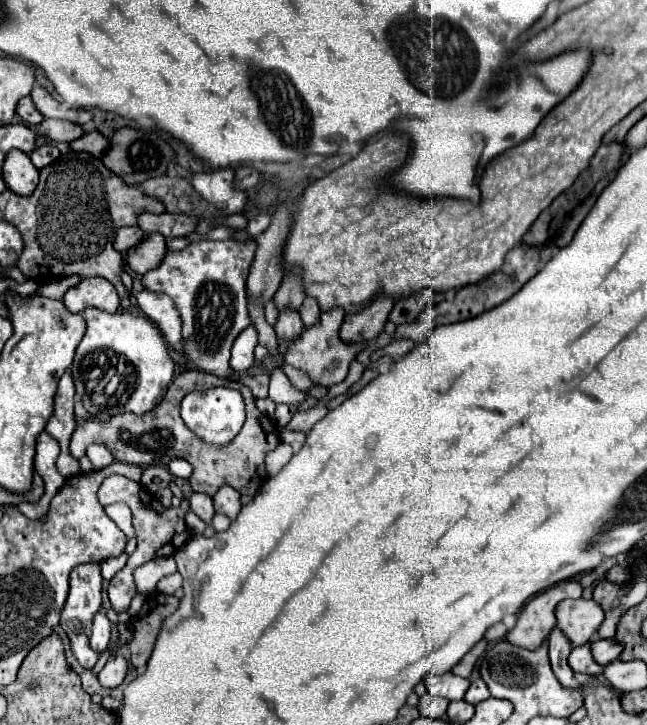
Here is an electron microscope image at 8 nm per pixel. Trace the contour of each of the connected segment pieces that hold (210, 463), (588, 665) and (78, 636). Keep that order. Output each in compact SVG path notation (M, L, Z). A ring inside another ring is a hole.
M187 370L173 379L167 395L155 409L151 409L143 415L133 415L131 411L127 411L127 413L113 415L109 421L85 421L83 425L79 425L71 437L71 447L69 447L71 455L81 459L85 455L85 449L91 443L101 443L111 451L111 455L117 461L133 463L139 467L147 467L147 465L165 467L173 459L185 459L193 465L193 475L189 477L193 491L201 491L201 493L207 493L213 497L221 485L231 485L241 495L255 495L259 491L259 487L265 483L265 479L263 479L265 457L269 451L273 451L279 445L279 435L277 435L275 421L271 417L263 415L255 407L249 387L245 387L239 381L219 379L219 377L213 377L207 373ZM208 387L233 387L243 395L243 401L247 405L247 419L245 419L243 429L225 447L213 447L213 445L207 447L207 443L197 439L187 429L187 425L183 423L183 419L179 415L179 403L181 403L183 395L187 395L193 389L207 389Z
M589 643L581 645L581 647L573 647L571 655L569 655L569 667L575 673L589 673L589 675L601 675L603 667L599 663L595 663L595 659L591 657L591 649Z
M89 563L89 565L79 565L71 571L71 583L69 583L69 597L65 601L65 607L61 611L61 627L67 633L67 637L71 639L71 649L77 657L77 661L85 667L91 669L97 659L99 653L95 653L89 647L89 635L91 635L91 621L93 615L99 611L101 607L101 571L97 563Z

